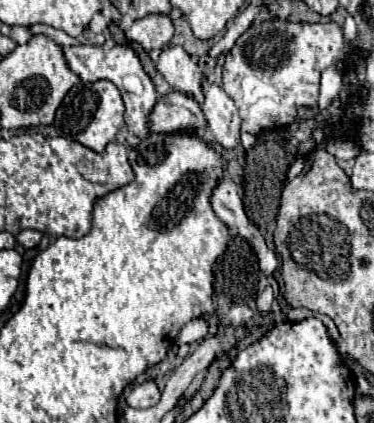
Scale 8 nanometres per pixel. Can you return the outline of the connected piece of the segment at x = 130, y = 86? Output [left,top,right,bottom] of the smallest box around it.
[63,45,157,139]

